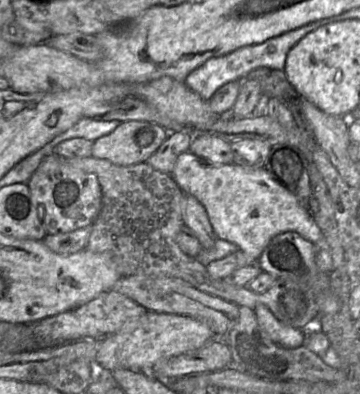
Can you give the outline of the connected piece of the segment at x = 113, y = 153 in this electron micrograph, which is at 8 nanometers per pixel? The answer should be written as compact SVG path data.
M125 121L93 143L92 157L129 166L146 162L167 138L168 131L148 121Z

